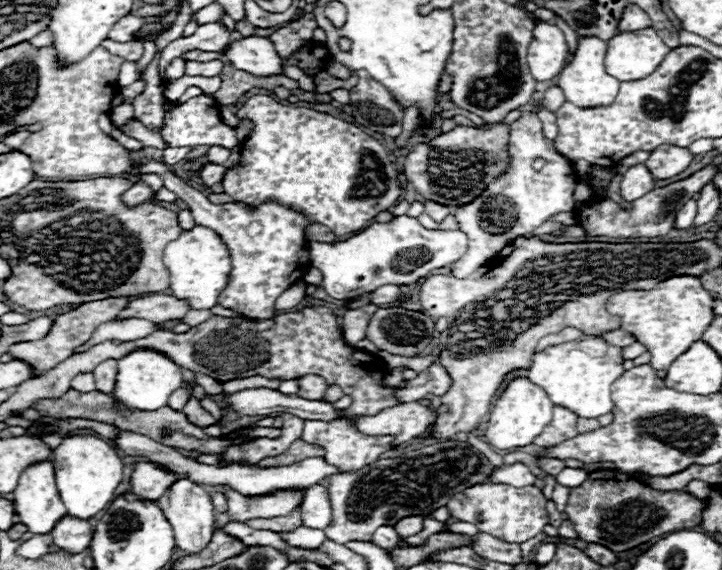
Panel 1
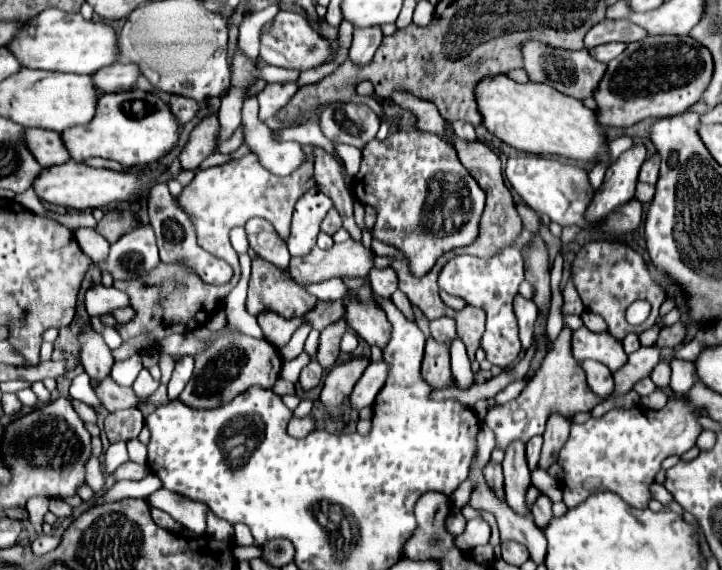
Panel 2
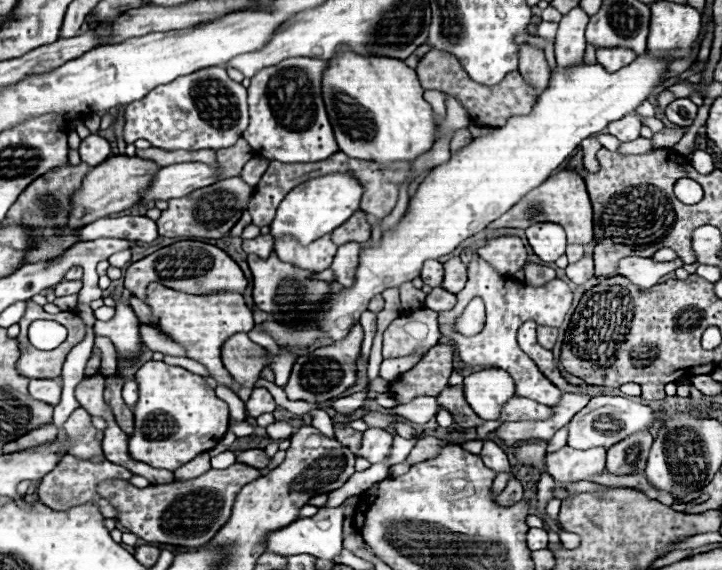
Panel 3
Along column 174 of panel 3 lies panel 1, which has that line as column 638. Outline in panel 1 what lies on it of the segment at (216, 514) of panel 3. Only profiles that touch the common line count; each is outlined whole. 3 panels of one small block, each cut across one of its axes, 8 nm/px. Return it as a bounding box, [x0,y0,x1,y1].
[566,470,704,552]

